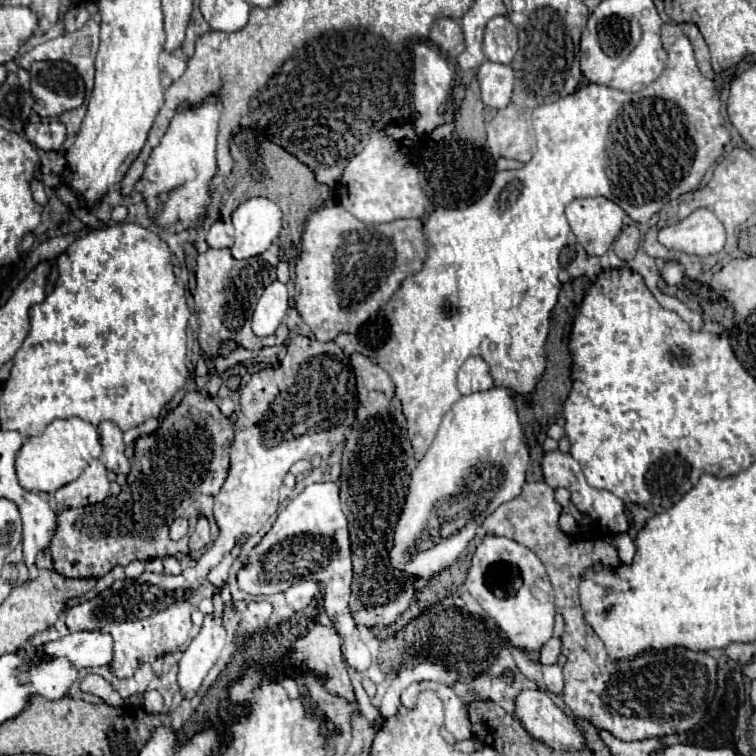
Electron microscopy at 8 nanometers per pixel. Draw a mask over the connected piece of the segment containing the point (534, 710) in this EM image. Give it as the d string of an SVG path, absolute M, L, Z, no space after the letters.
M522 690L520 696L516 698L516 716L522 722L522 726L526 728L526 732L530 732L532 738L538 738L540 742L546 742L554 750L574 752L574 750L582 750L586 746L584 732L576 726L576 722L572 718L568 718L552 702L552 698L544 690Z

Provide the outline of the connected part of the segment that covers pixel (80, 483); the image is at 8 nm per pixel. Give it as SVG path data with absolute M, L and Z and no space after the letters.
M100 460L90 462L80 478L62 486L56 492L56 502L66 508L82 508L88 504L98 504L110 494L110 482L106 476L106 466Z

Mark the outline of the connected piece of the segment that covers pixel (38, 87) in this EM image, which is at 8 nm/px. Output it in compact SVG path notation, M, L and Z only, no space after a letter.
M62 60L34 62L30 68L30 88L34 94L34 112L42 118L56 118L68 110L80 108L86 84L78 70Z

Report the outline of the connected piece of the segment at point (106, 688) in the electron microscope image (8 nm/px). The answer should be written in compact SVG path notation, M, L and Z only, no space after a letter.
M88 674L82 684L80 684L82 692L92 692L96 696L100 696L108 706L114 706L114 708L120 708L124 706L124 700L120 698L120 694L110 686L110 682L106 682L104 678L96 678L94 674Z

